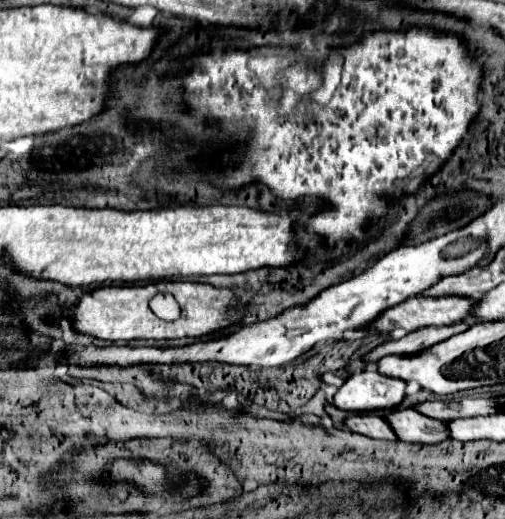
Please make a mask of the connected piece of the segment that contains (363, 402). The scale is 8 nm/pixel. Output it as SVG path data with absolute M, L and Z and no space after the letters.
M363 371L345 381L335 393L333 405L343 411L389 411L401 405L405 387L407 383L401 379L379 375L379 371Z

